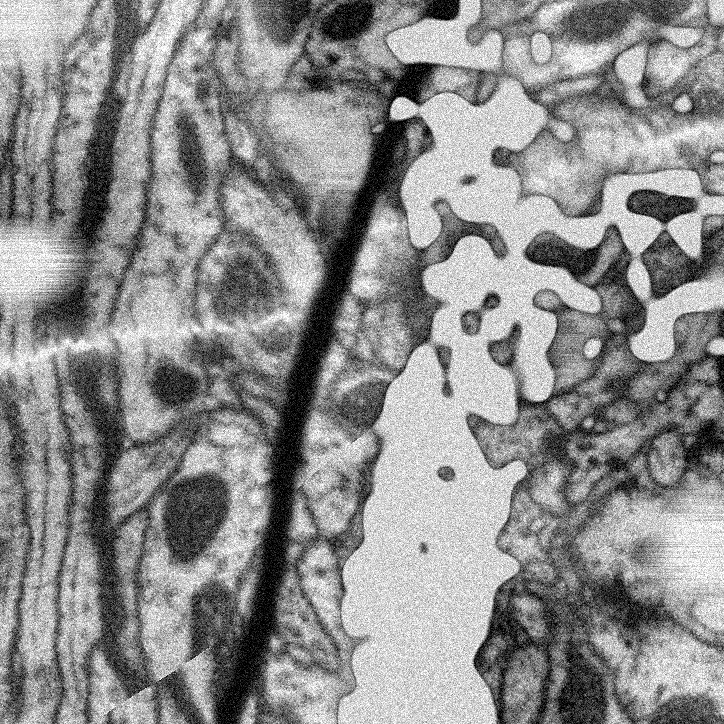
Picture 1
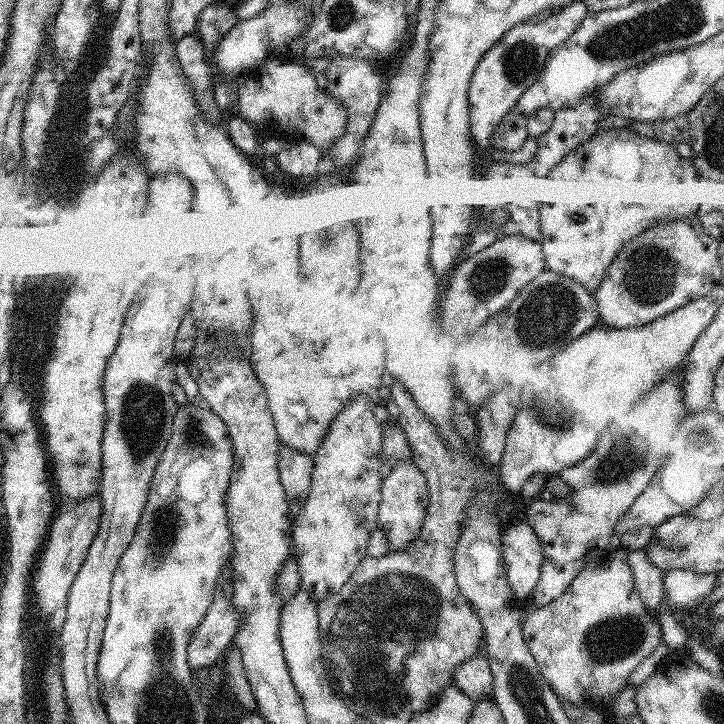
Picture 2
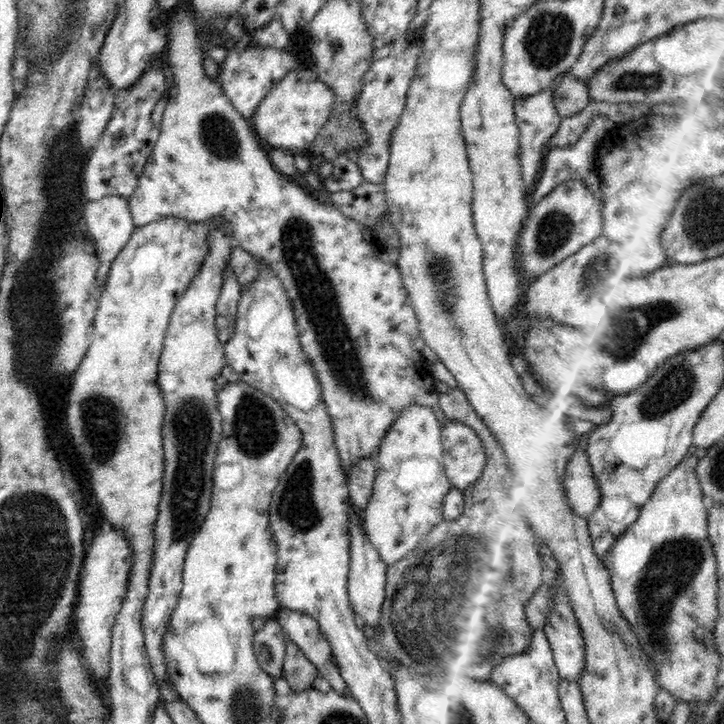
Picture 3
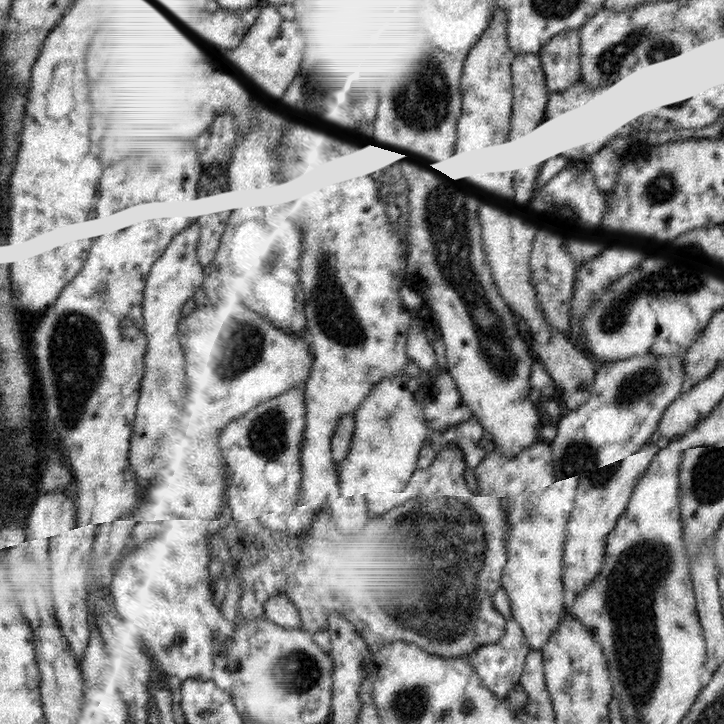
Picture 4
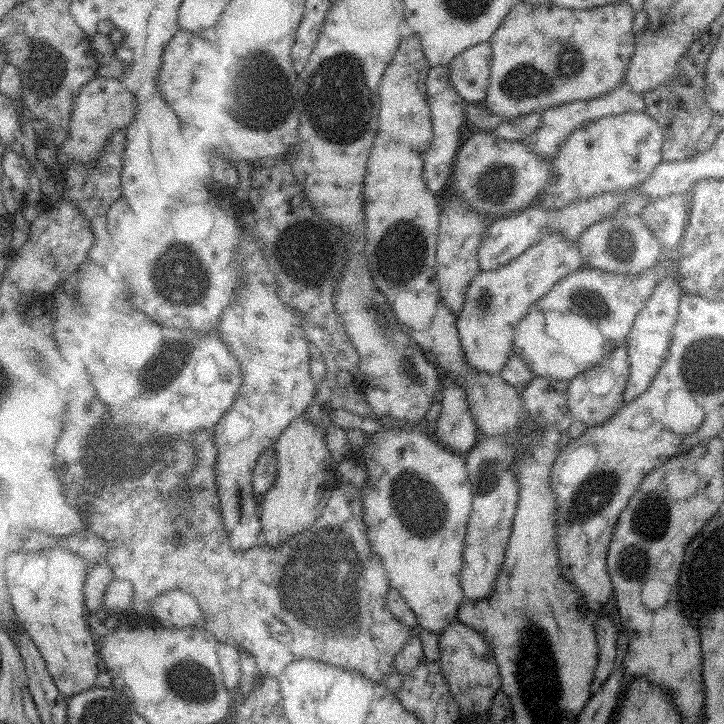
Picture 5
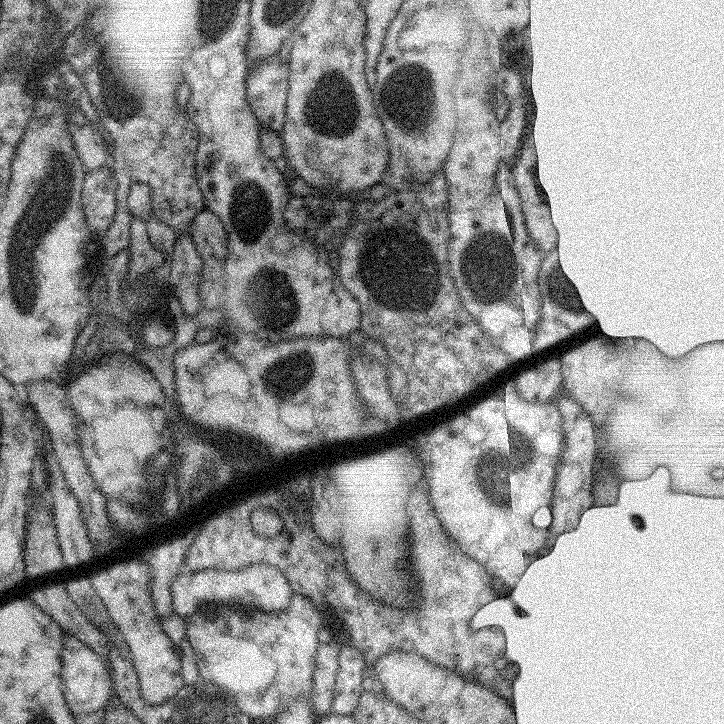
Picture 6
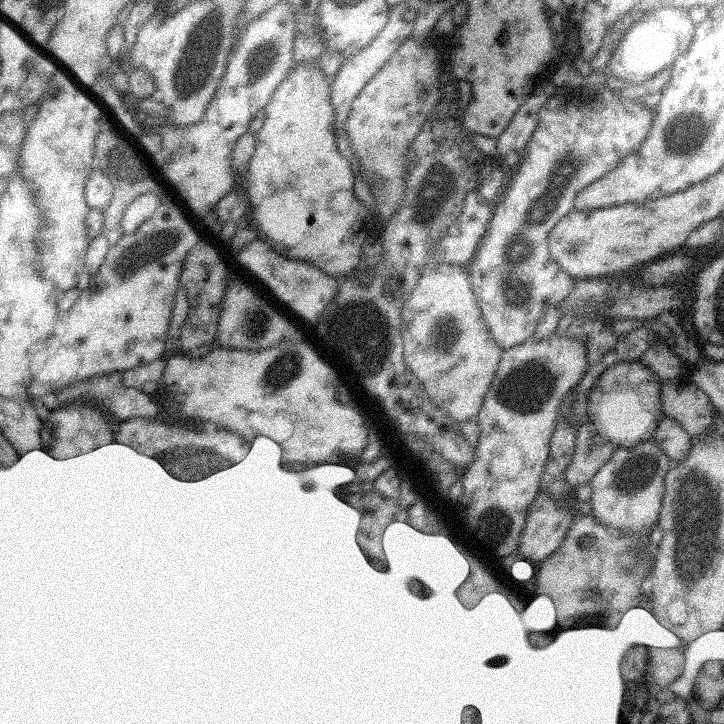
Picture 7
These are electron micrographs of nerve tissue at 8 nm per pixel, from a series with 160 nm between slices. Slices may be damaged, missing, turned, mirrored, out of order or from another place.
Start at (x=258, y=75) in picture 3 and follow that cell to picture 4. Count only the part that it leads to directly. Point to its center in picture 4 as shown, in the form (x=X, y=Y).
(x=226, y=29)

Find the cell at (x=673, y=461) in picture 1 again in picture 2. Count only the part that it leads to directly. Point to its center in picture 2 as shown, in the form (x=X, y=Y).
(x=648, y=581)

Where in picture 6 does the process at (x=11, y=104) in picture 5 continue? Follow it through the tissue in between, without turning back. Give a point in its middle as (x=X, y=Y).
(x=91, y=148)

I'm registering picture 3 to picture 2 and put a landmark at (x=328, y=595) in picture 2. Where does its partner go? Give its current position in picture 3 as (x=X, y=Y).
(x=400, y=562)

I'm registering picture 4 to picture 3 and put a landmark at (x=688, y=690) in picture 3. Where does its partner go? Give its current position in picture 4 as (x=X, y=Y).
(x=657, y=693)

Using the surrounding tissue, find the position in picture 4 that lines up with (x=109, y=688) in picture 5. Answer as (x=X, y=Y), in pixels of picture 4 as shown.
(x=204, y=673)

